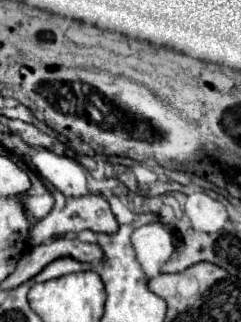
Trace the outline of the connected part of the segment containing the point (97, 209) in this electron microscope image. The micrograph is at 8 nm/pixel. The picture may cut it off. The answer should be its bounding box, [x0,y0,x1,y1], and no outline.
[30,184,118,246]

